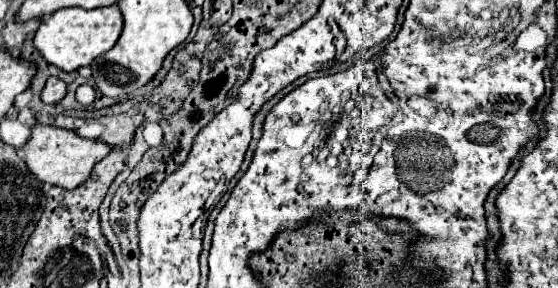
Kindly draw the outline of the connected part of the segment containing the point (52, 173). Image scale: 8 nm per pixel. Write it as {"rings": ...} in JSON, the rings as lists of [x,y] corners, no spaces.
{"rings":[[[35,124],[31,128],[31,138],[23,144],[21,152],[25,156],[27,168],[41,180],[53,186],[61,186],[65,190],[77,188],[85,178],[89,178],[95,162],[105,158],[109,154],[109,146],[101,140],[87,140],[77,136],[71,130],[55,128],[55,126],[45,126],[45,124]]]}

